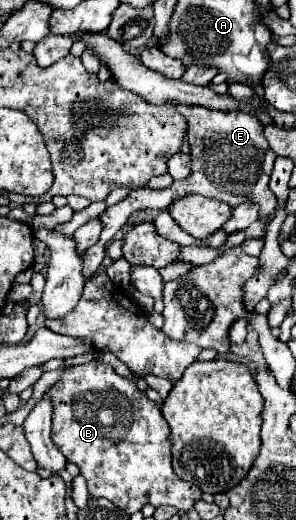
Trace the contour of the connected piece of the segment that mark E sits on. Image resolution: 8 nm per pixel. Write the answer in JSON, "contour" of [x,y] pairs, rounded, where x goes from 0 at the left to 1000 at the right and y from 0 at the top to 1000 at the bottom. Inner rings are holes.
{"contour":[[[598,206],[598,210],[611,221],[625,221],[625,229],[639,237],[632,267],[639,267],[645,306],[652,306],[645,337],[618,348],[584,348],[578,360],[544,363],[544,367],[517,367],[497,360],[449,363],[429,383],[368,398],[334,417],[348,429],[334,467],[321,467],[287,485],[280,502],[287,537],[314,533],[314,525],[334,517],[334,510],[355,494],[355,471],[429,429],[436,413],[463,402],[564,402],[571,390],[584,390],[584,383],[611,383],[625,375],[672,371],[686,379],[740,383],[774,394],[855,387],[882,398],[882,406],[875,406],[882,421],[902,421],[929,406],[936,383],[929,383],[922,367],[909,363],[909,337],[922,329],[922,313],[936,306],[936,294],[902,279],[882,233],[855,221],[834,221],[834,217],[706,213],[693,206]]]}

